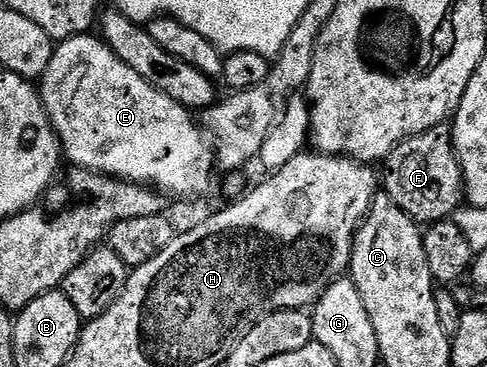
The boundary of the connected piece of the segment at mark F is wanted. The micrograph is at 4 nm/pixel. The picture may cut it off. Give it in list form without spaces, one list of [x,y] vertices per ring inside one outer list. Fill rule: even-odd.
[[[438,126],[418,136],[412,136],[394,150],[384,161],[383,192],[411,219],[425,226],[448,221],[463,204],[461,163],[453,149],[450,129]]]

